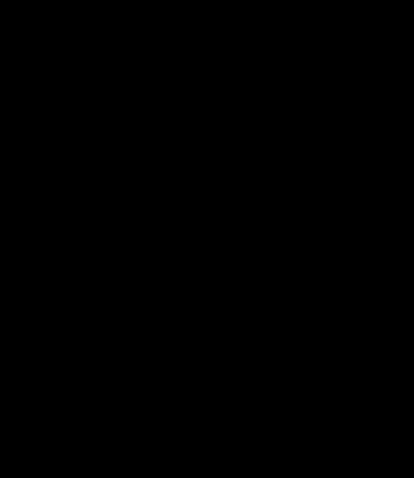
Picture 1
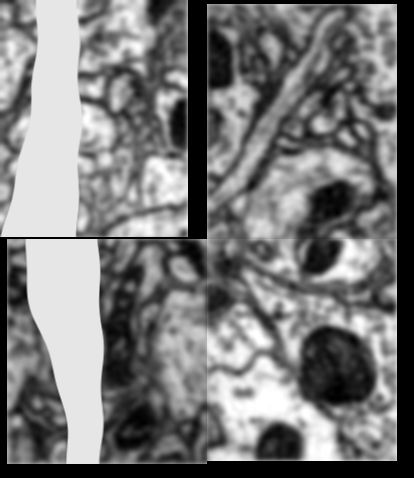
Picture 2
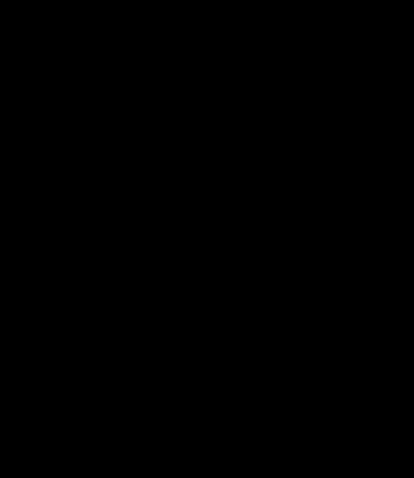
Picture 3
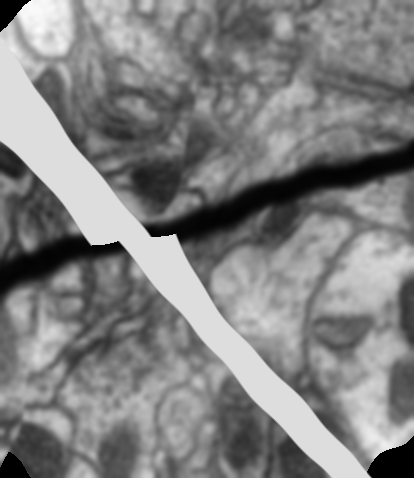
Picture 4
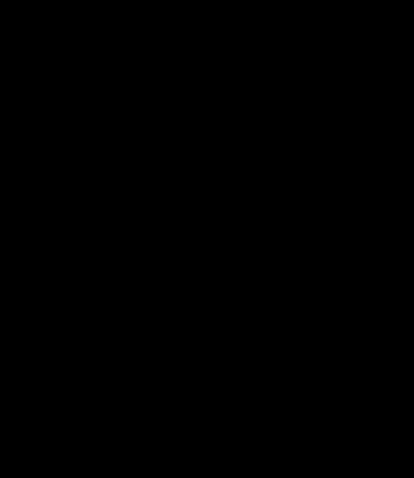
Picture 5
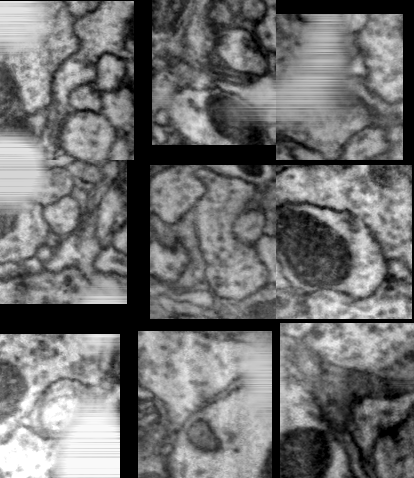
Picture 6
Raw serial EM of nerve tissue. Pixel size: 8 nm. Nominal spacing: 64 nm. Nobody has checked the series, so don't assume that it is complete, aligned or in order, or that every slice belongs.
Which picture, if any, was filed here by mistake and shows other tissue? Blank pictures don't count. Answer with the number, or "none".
none

